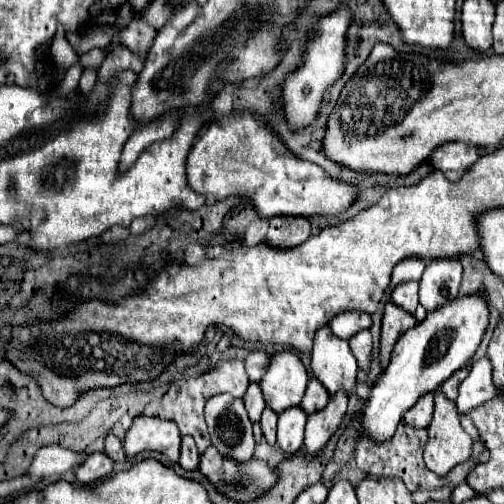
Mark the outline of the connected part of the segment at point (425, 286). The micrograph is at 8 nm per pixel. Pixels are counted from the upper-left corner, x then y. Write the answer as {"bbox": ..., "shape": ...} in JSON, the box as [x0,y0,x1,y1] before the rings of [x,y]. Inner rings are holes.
{"bbox":[419,259,463,311],"shape":[[[433,259],[421,277],[419,301],[427,311],[439,309],[447,301],[459,297],[463,267],[459,259]]]}

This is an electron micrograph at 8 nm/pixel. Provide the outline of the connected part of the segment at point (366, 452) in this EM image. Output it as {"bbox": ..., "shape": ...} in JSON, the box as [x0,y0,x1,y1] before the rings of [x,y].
{"bbox":[355,423,487,491],"shape":[[[399,423],[401,429],[395,431],[393,439],[383,443],[383,445],[375,445],[367,439],[359,439],[357,441],[357,447],[355,447],[355,461],[359,465],[361,471],[365,471],[367,477],[373,477],[373,479],[385,479],[385,477],[395,477],[395,479],[401,479],[409,491],[427,491],[427,489],[441,489],[441,487],[457,487],[459,483],[465,483],[467,475],[471,473],[471,469],[479,463],[479,457],[487,451],[485,447],[485,441],[479,437],[473,441],[473,451],[471,451],[471,457],[453,467],[445,477],[439,477],[435,475],[433,471],[429,471],[423,463],[423,447],[427,445],[427,429],[405,429],[403,423]]]}

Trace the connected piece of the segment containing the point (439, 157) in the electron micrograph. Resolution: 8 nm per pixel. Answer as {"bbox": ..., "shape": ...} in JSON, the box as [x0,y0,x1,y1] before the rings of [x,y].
{"bbox":[429,141,481,181],"shape":[[[463,141],[445,143],[433,151],[429,157],[429,165],[447,175],[447,179],[455,181],[481,157],[481,149],[477,145],[469,145]]]}

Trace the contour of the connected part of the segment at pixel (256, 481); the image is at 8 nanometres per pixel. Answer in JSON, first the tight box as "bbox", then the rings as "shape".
{"bbox":[199,445,277,501],"shape":[[[213,445],[201,453],[199,469],[221,493],[235,501],[251,501],[263,495],[277,479],[267,463],[259,459],[237,461],[221,455]]]}

